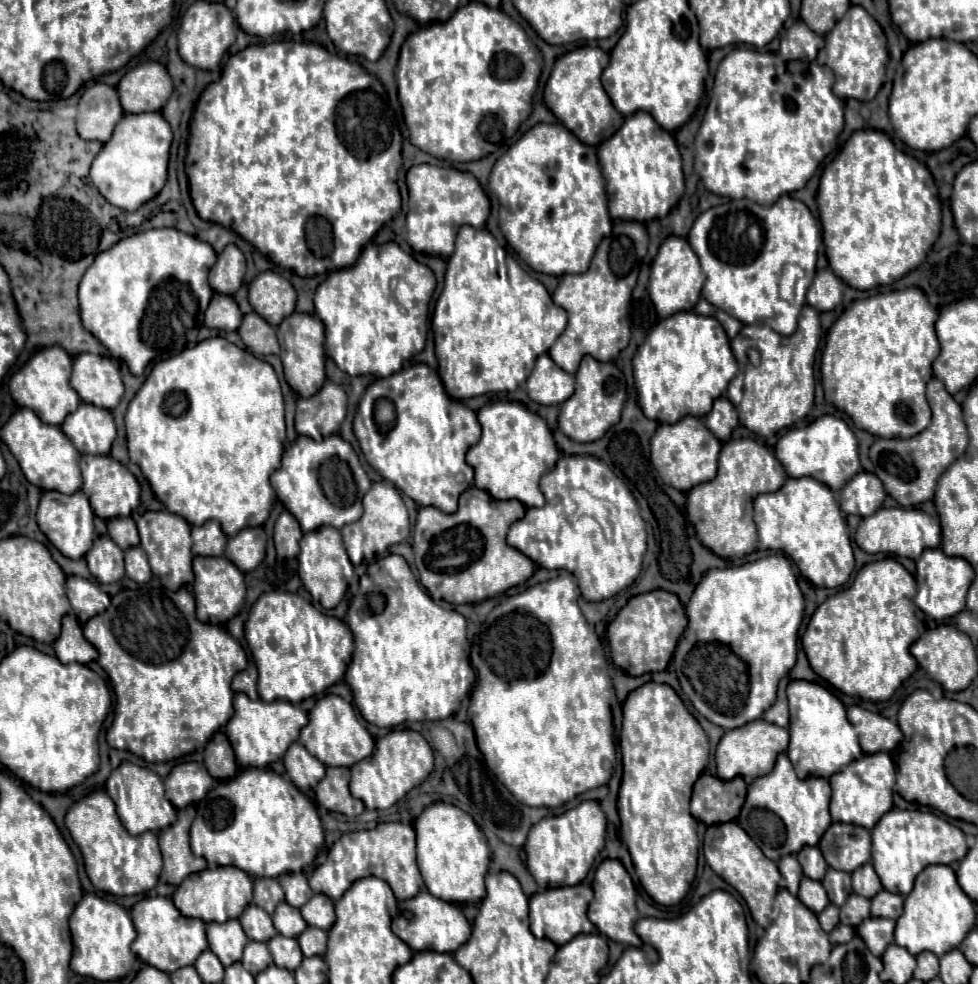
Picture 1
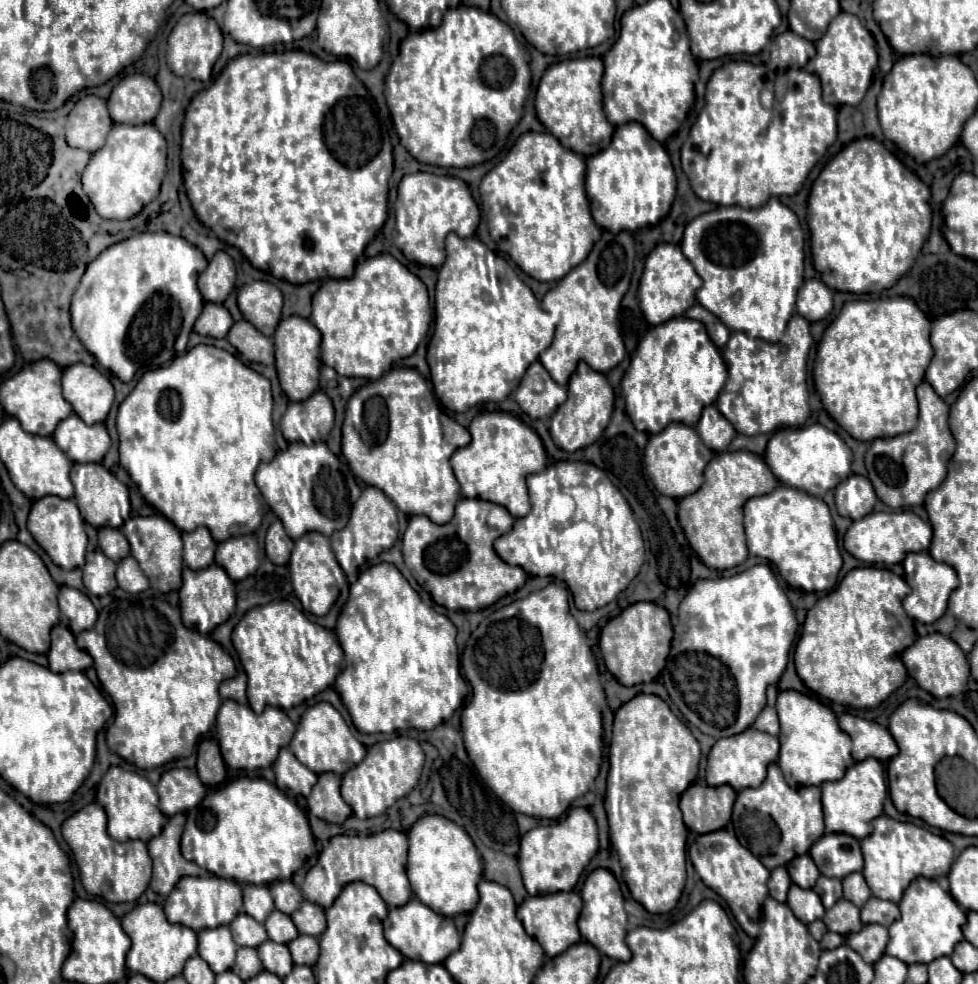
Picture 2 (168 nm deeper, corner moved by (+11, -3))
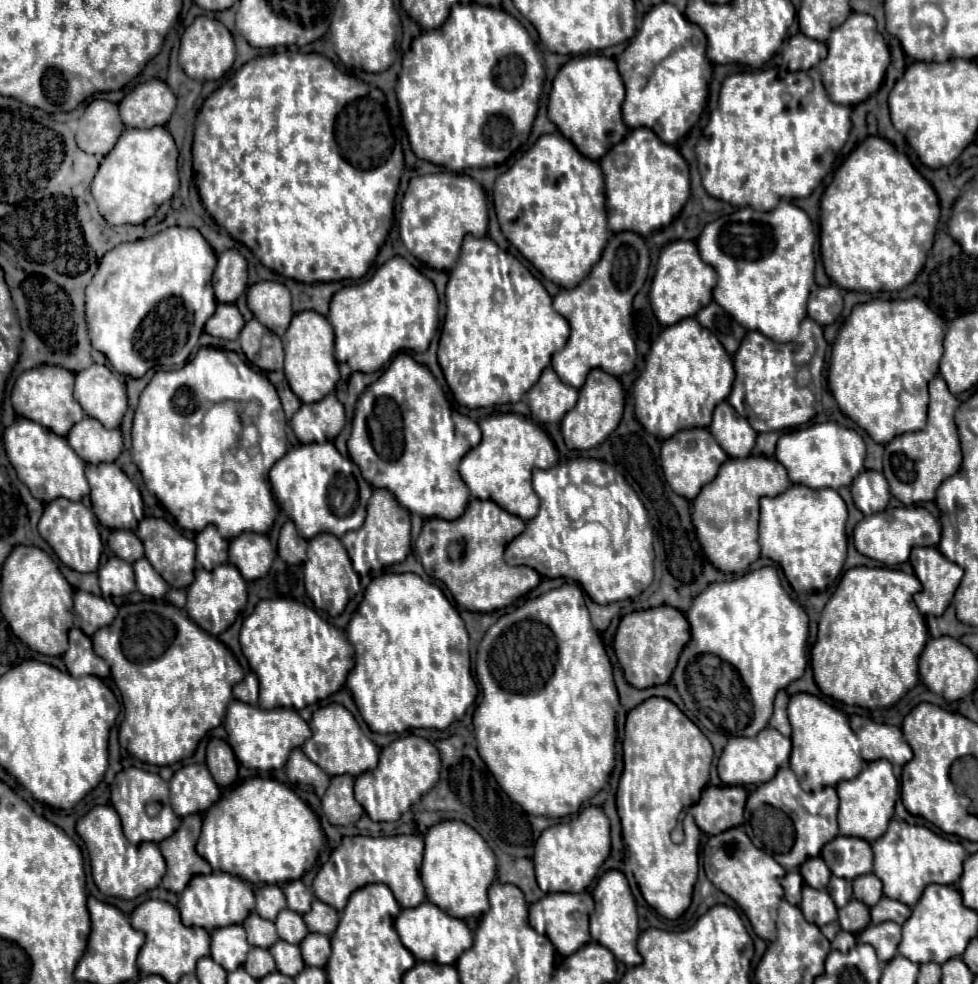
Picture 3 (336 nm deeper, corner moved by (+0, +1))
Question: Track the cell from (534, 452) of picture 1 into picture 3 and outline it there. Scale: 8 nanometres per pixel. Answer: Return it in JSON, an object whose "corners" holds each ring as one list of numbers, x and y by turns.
{"corners":[[518,413,490,415,480,421,480,429,480,445,470,449,460,463,460,475,470,495,476,499,490,499,524,521,532,519,540,507,538,495,532,489,532,471,556,465,558,453,552,439,540,425]]}

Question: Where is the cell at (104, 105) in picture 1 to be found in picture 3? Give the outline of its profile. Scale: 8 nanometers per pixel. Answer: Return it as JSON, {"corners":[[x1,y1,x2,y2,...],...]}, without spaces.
{"corners":[[94,99,80,117,76,143,86,153,106,155,114,147,122,129,124,123,118,117,118,105]]}

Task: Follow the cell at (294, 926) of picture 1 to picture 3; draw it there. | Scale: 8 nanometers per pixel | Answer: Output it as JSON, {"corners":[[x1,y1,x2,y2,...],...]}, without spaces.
{"corners":[[282,911,278,917,276,917,276,929,278,929,278,937,288,941,288,943,300,943,306,935,308,935,308,927,302,919,302,915,298,915,296,911]]}

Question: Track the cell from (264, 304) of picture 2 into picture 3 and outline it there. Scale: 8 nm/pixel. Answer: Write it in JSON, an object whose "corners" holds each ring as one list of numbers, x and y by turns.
{"corners":[[258,281,248,289,248,307,256,319,278,337,286,333,292,319,292,299,286,285,278,281]]}

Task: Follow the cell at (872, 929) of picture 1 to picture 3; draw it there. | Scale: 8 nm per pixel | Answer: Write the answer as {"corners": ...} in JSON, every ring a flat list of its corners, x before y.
{"corners":[[886,921,878,925,868,925,864,931,858,933,858,941,872,945,880,963,888,963,896,955,900,935,902,935,900,925]]}

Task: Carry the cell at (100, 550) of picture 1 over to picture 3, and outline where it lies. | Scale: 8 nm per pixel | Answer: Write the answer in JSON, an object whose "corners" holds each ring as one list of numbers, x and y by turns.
{"corners":[[112,555,100,569,98,569,98,581,104,599,122,597,136,589,134,583,134,571,132,565]]}

